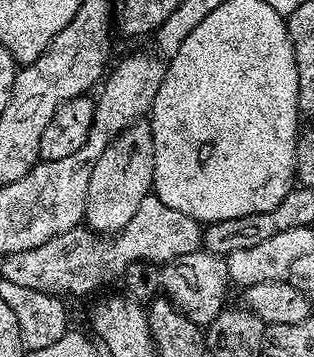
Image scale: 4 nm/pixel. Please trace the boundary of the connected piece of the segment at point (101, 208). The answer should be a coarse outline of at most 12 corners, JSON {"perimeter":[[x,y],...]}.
{"perimeter":[[122,130],[94,162],[84,220],[122,231],[152,192],[154,134]]}

